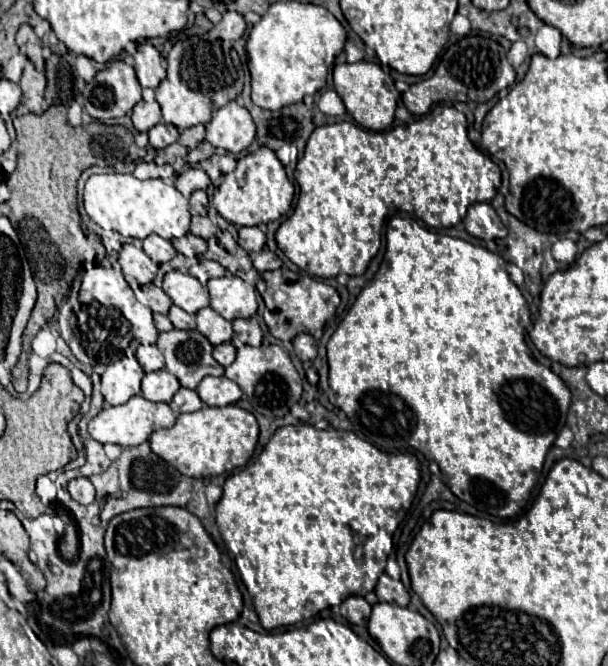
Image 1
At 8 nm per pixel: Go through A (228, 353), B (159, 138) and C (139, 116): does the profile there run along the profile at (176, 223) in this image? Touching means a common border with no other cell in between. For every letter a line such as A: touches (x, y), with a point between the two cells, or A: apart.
A: apart
B: apart
C: apart

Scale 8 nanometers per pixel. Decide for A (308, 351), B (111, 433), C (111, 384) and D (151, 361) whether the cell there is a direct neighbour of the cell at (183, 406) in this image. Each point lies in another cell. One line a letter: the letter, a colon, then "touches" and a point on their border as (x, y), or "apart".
A: apart
B: touches (171, 410)
C: apart
D: apart

